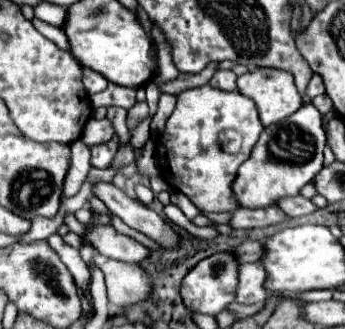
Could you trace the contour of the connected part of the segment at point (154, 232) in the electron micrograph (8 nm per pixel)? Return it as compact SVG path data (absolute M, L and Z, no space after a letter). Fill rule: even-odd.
M106 181L94 183L92 195L98 197L110 209L110 213L120 217L126 225L134 227L136 231L154 239L158 245L164 245L164 247L178 245L178 241L176 241L178 235L170 229L170 225L166 221L162 221L162 217L158 213L154 213L150 207L142 205L140 201L126 197L126 193L122 193L112 183L106 183Z

